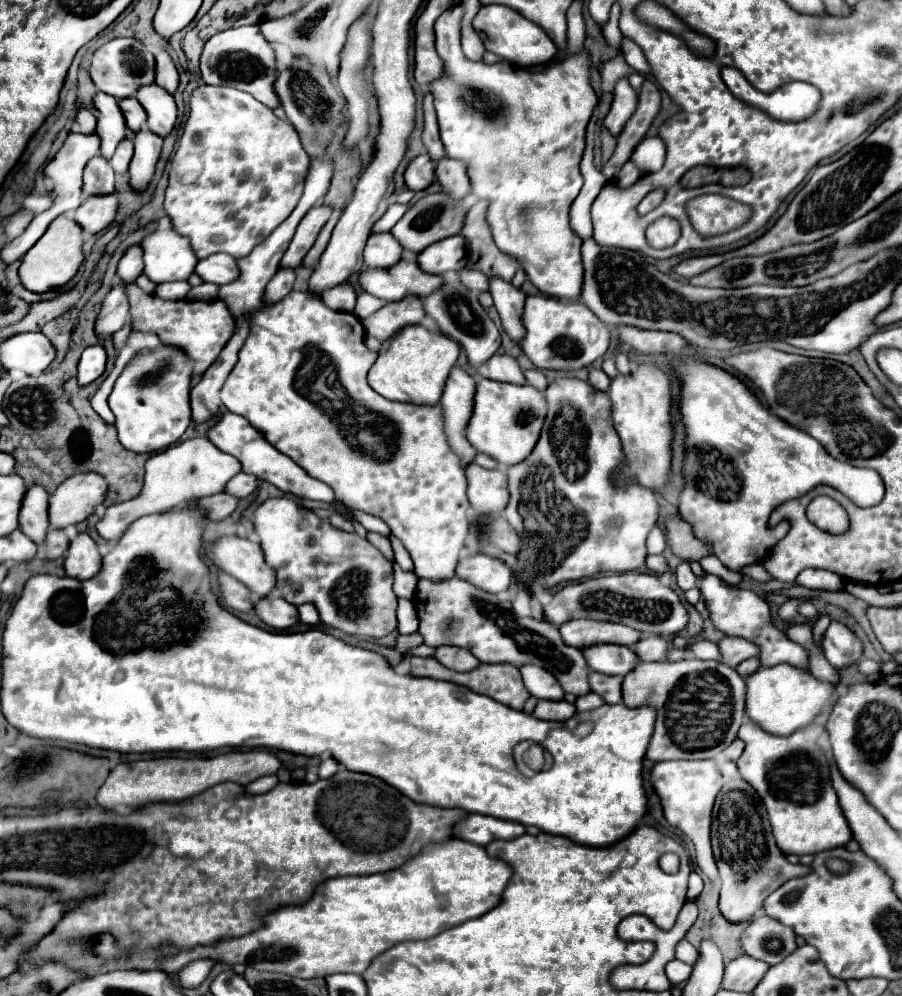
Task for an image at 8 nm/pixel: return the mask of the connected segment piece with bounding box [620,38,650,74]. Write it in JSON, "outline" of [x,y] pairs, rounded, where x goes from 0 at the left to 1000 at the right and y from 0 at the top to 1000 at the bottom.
{"outline":[[[690,38],[687,50],[690,50],[690,54],[692,54],[692,58],[694,58],[694,62],[696,62],[698,66],[703,66],[707,72],[721,74],[721,68],[718,68],[718,64],[716,64],[716,58],[714,58],[714,54],[712,54],[712,50],[710,50],[710,46],[707,46],[705,42],[701,42],[701,40],[696,40],[696,38]]]}

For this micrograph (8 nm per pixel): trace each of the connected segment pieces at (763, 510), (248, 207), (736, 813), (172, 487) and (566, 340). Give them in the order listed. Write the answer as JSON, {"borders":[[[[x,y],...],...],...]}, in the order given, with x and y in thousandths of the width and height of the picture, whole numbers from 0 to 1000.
{"borders":[[[[683,327],[687,343],[701,347],[710,355],[743,355],[749,361],[749,371],[756,386],[756,402],[754,402],[754,418],[761,432],[761,446],[758,446],[758,468],[756,478],[761,482],[754,500],[752,512],[769,528],[769,534],[776,540],[785,540],[789,546],[792,558],[807,568],[809,572],[820,572],[827,566],[840,566],[849,560],[856,552],[856,542],[867,542],[874,530],[851,530],[854,514],[878,500],[889,498],[891,494],[900,492],[907,486],[918,486],[940,498],[949,508],[971,508],[980,500],[980,486],[971,472],[965,470],[949,470],[945,466],[931,464],[922,460],[914,448],[900,440],[898,436],[871,426],[854,412],[849,412],[836,394],[820,384],[807,371],[780,361],[774,357],[765,345],[745,333],[727,333],[727,331],[712,331],[701,327]]],[[[222,86],[213,94],[204,135],[191,159],[182,211],[193,231],[211,241],[220,259],[231,259],[242,253],[271,259],[328,209],[337,191],[341,165],[344,157],[337,153],[326,127],[306,118],[279,94],[253,86]]],[[[809,783],[794,801],[789,815],[789,853],[800,882],[798,914],[809,926],[831,924],[860,890],[898,876],[896,869],[876,867],[865,855],[845,801],[825,783]]],[[[213,440],[206,444],[193,446],[193,448],[184,450],[182,454],[169,456],[169,460],[162,464],[160,488],[153,500],[120,508],[118,516],[106,526],[106,532],[113,540],[129,544],[137,536],[142,526],[146,526],[151,520],[186,514],[217,498],[226,500],[233,496],[248,494],[248,486],[253,486],[253,482],[259,480],[264,474],[268,474],[266,464],[259,458],[244,454],[244,450],[239,450],[231,440]]],[[[585,297],[581,309],[583,339],[576,345],[599,371],[643,371],[667,359],[676,345],[676,329],[647,305],[608,297]]]]}

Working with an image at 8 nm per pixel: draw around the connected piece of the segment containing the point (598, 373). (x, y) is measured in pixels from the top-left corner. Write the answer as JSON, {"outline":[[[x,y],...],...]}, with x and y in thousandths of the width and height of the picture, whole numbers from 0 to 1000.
{"outline":[[[654,371],[652,384],[656,386],[656,390],[661,390],[661,392],[665,392],[665,394],[672,394],[674,388],[676,388],[676,380],[674,380],[667,371]]]}

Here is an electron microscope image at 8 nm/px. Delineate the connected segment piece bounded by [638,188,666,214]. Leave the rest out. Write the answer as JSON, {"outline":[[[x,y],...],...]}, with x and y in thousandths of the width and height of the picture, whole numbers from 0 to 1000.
{"outline":[[[727,189],[727,191],[723,191],[714,201],[712,201],[712,205],[707,207],[707,213],[710,215],[716,215],[714,211],[725,211],[734,201],[736,201],[736,197],[738,197],[738,191],[736,189]]]}

